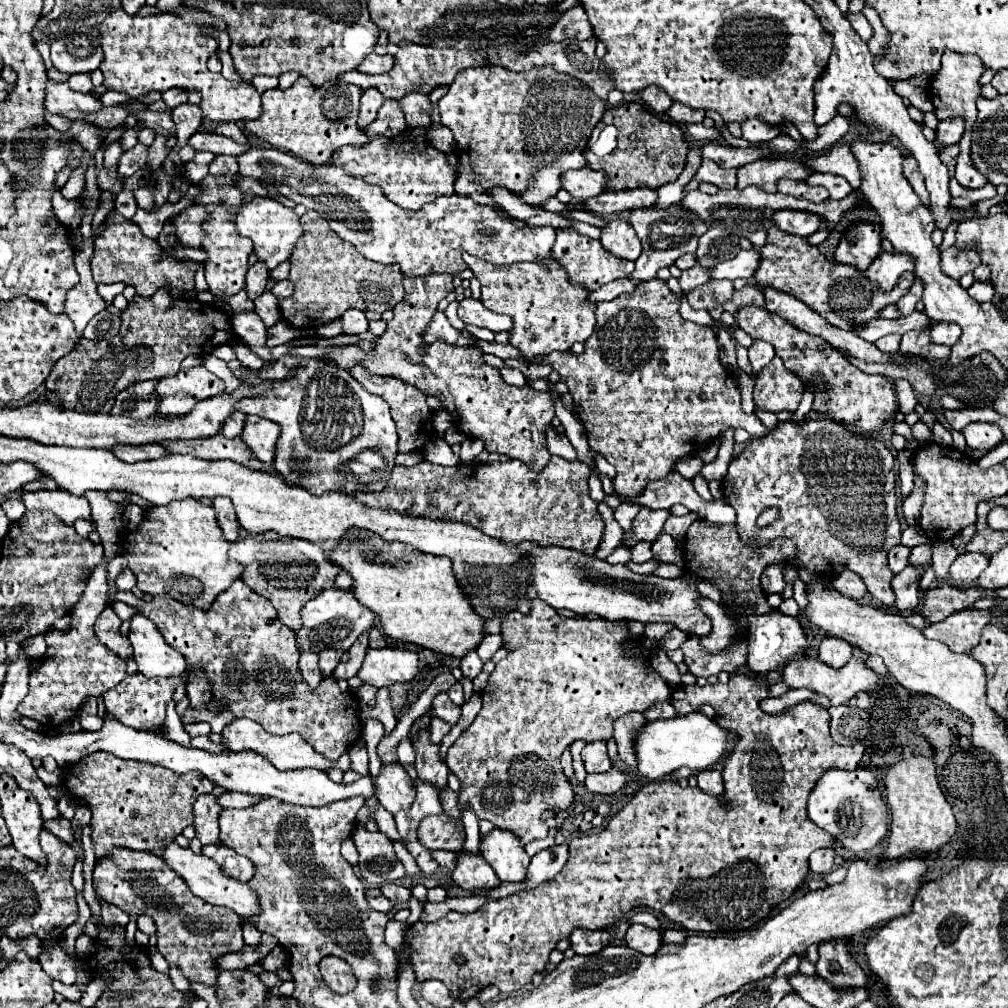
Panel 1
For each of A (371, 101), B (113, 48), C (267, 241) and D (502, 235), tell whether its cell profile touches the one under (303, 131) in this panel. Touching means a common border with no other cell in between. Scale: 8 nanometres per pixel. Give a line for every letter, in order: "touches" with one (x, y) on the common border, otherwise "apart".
A: touches (358, 113)
B: touches (259, 115)
C: apart
D: touches (297, 157)

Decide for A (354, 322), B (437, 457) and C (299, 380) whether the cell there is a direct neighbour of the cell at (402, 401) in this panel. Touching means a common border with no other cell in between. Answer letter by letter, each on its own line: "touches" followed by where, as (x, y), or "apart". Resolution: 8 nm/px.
A: apart
B: touches (426, 443)
C: touches (386, 403)

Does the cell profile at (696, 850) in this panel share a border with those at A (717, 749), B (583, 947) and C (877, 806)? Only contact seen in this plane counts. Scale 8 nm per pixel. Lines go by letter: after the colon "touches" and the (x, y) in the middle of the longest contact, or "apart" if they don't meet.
A: touches (720, 724)
B: touches (585, 929)
C: touches (809, 798)

